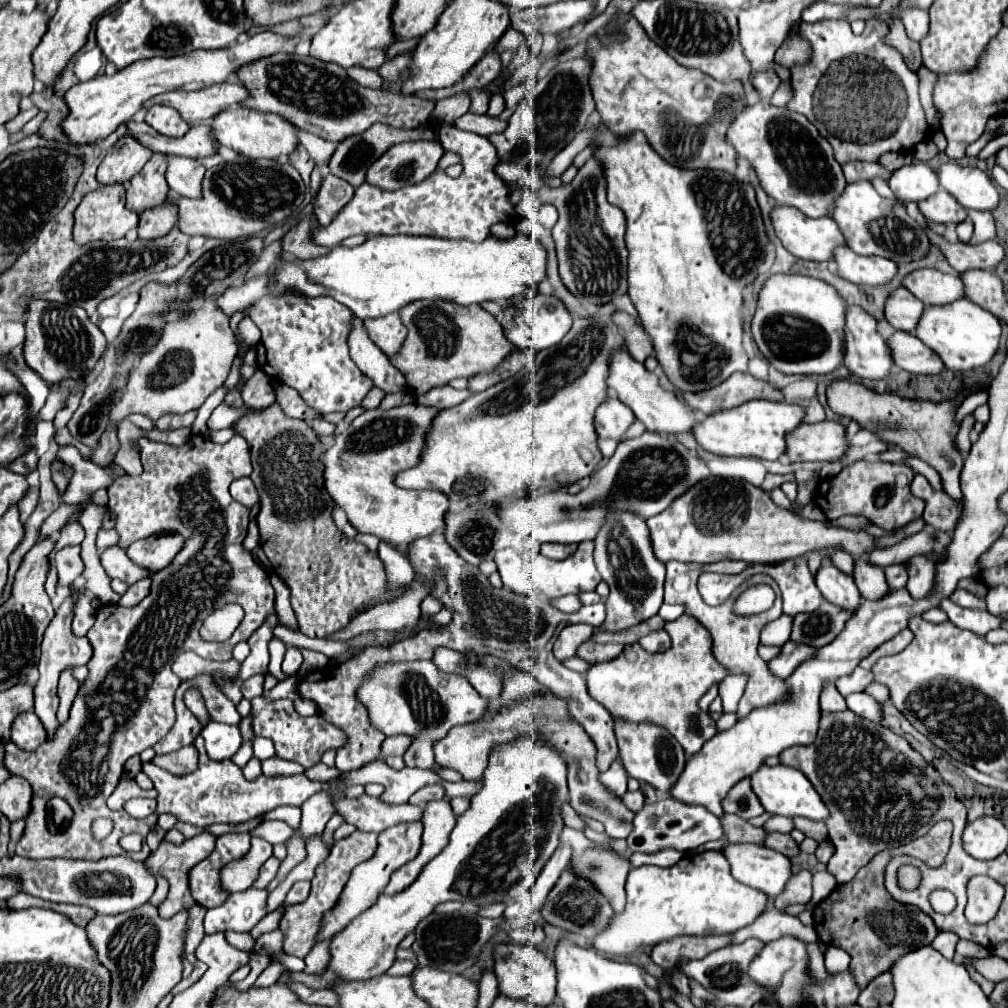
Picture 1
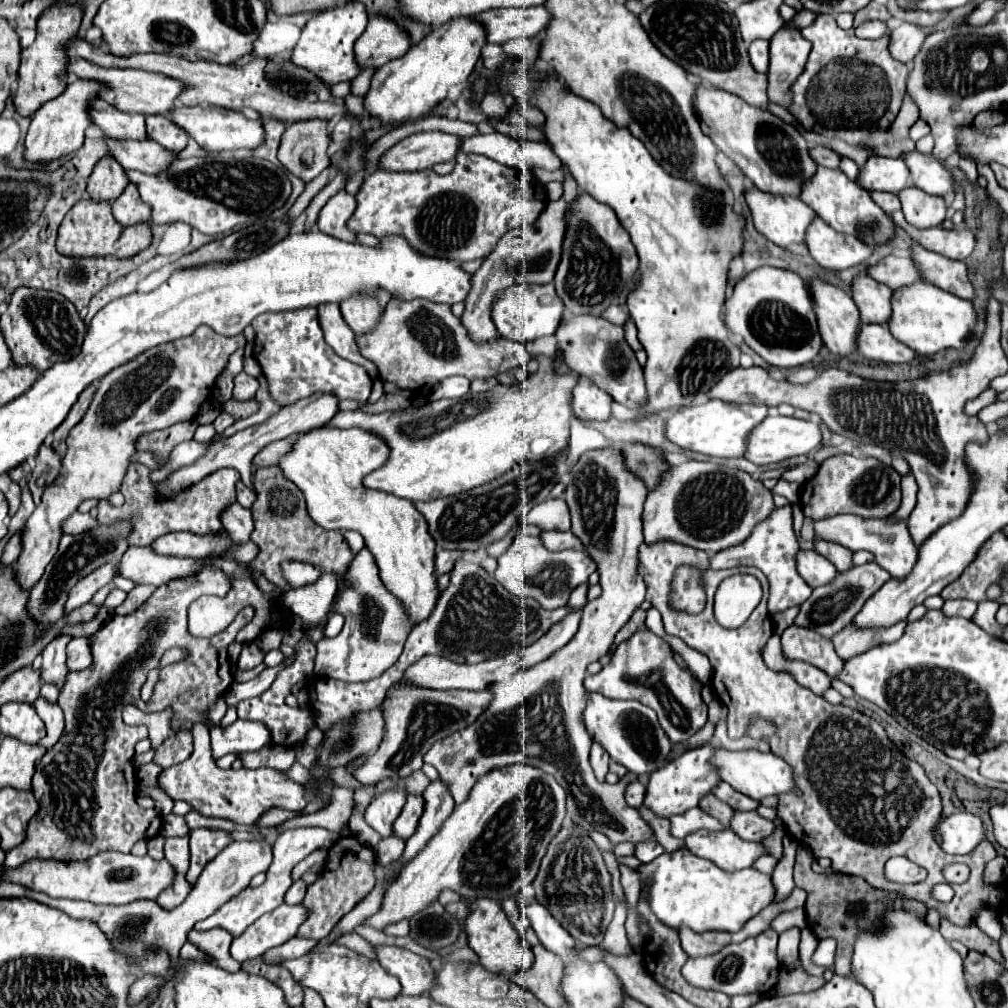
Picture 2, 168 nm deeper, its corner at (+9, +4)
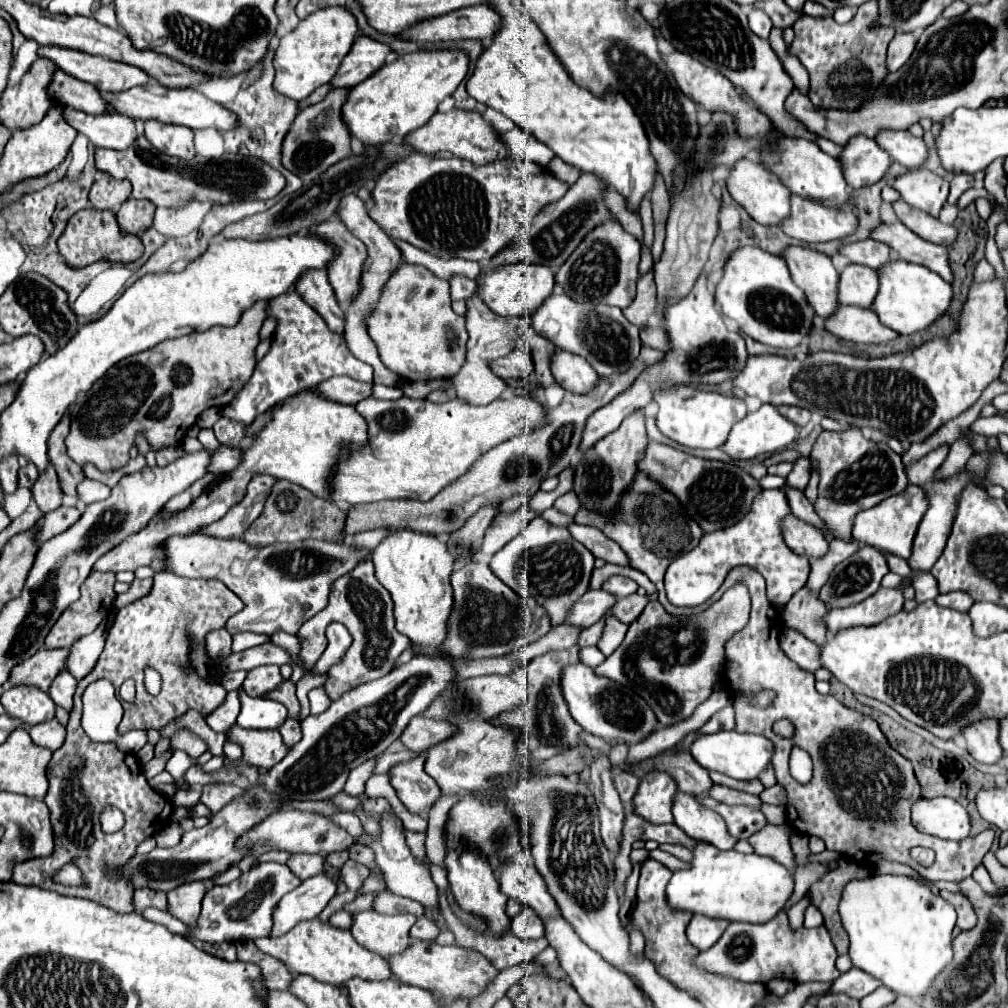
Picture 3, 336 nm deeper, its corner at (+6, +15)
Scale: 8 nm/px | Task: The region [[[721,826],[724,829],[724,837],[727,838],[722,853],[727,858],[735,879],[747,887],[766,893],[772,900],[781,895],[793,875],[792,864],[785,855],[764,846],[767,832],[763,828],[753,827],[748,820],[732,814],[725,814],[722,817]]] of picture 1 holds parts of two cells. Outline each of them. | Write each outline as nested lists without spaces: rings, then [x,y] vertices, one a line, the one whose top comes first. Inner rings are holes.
[[[725,814],[721,820],[721,826],[728,843],[750,843],[764,846],[767,832],[763,828],[753,827],[748,820],[738,815]]]
[[[726,842],[722,853],[737,881],[766,893],[772,900],[785,891],[793,875],[788,857],[762,845]]]

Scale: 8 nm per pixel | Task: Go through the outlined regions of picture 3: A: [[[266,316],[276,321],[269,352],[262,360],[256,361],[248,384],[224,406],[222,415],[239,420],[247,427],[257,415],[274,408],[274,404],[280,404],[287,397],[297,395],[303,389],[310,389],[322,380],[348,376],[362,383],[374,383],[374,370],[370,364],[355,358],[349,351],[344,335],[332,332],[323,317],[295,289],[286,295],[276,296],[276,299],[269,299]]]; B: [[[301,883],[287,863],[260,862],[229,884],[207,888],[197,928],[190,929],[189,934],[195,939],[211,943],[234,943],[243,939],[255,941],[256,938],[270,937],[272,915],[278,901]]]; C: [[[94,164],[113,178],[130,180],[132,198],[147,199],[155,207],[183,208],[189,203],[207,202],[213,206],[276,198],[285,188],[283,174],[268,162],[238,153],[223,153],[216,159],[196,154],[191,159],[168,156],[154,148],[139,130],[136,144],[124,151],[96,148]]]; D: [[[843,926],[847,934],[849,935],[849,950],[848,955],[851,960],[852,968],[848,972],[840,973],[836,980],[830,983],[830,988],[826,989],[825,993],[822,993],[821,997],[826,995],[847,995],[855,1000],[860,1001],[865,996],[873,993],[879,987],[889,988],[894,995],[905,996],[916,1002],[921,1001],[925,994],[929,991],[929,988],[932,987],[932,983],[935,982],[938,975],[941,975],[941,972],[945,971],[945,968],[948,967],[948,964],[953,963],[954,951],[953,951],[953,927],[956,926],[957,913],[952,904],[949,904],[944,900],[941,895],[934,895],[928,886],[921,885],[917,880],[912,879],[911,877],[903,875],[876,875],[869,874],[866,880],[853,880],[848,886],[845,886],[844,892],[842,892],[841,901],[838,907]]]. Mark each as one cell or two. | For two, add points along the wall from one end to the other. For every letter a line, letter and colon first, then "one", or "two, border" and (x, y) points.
A: one
B: one
C: one
D: two, border (852, 968), (858, 967), (869, 973), (882, 986)

